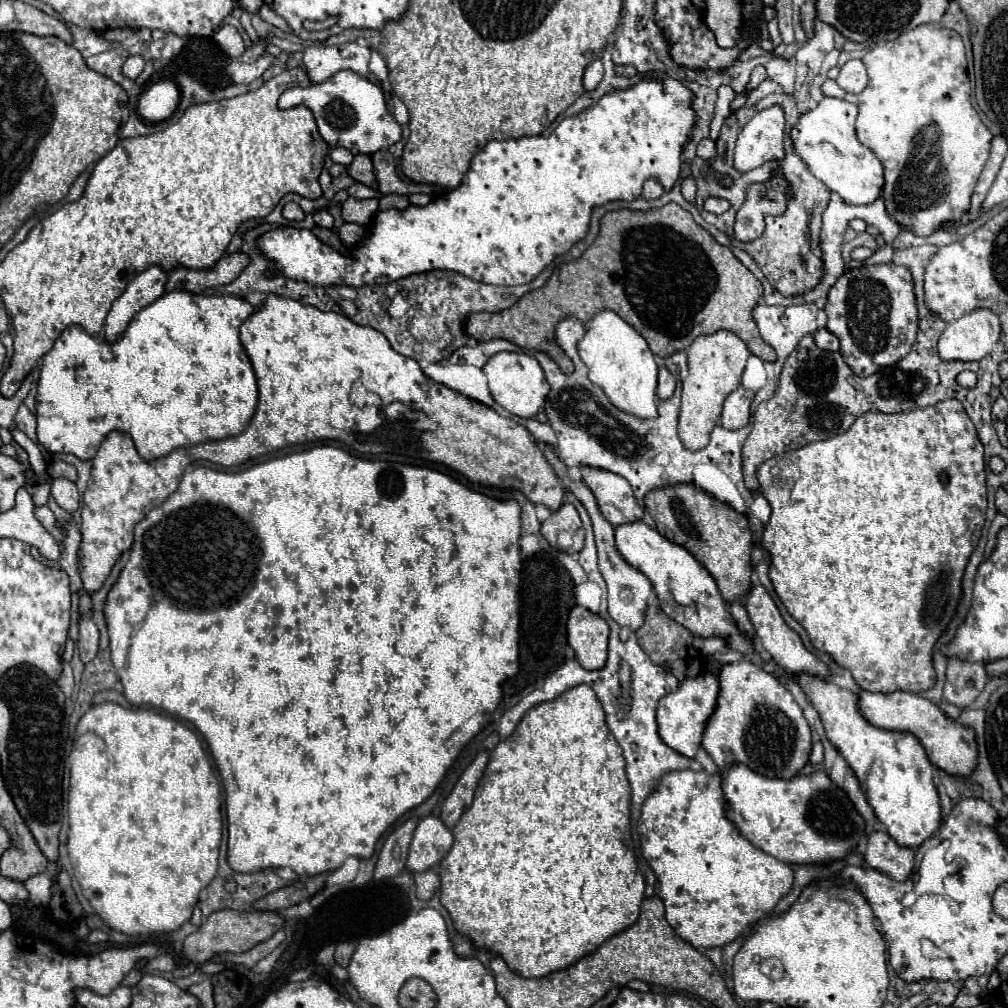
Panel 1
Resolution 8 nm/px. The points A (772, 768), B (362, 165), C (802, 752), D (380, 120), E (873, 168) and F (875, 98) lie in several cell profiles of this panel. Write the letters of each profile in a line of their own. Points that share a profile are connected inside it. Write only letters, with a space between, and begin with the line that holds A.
A C
B
D
E
F

